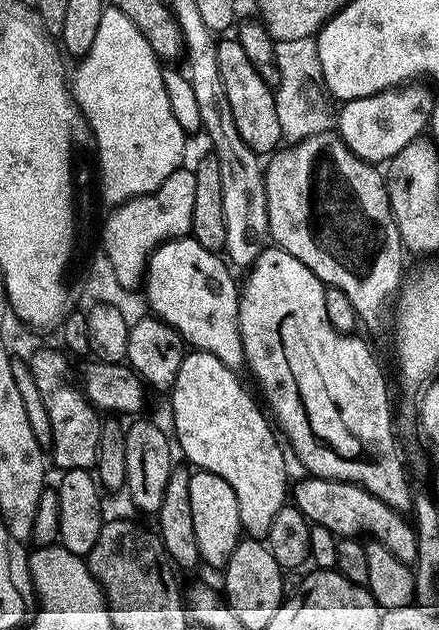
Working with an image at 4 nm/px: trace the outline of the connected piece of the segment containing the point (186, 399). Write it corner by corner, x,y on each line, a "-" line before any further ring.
192,350
184,354
177,381
169,392
171,419
175,422
173,439
192,468
217,473
233,488
244,532
262,540
269,533
269,525
273,525
273,517
289,499
287,463
264,408
254,394
251,396
243,388
238,377
208,352

